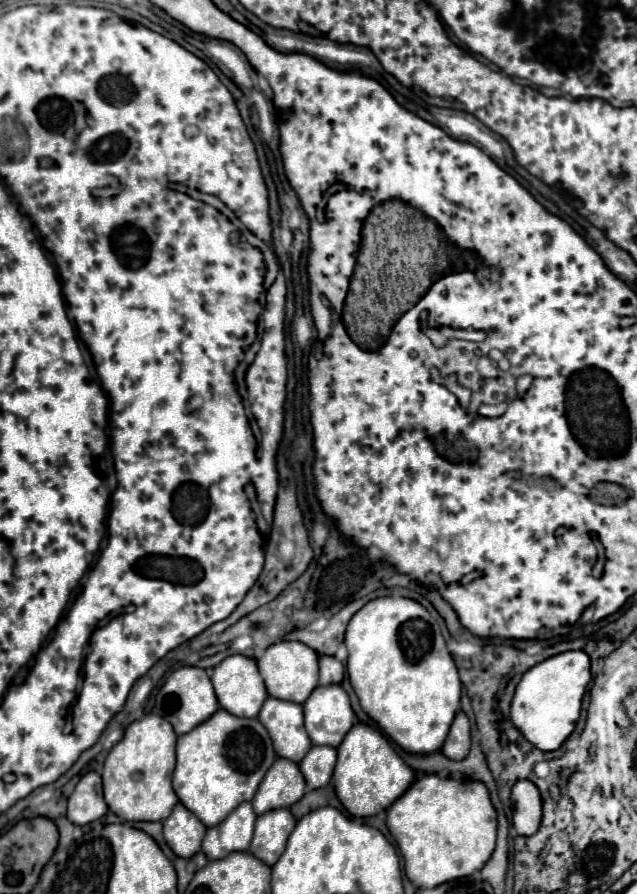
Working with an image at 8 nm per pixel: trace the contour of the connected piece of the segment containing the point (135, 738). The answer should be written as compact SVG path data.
M149 714L127 726L125 736L111 748L103 766L103 796L111 812L127 822L163 822L179 802L171 788L177 734L163 716Z

